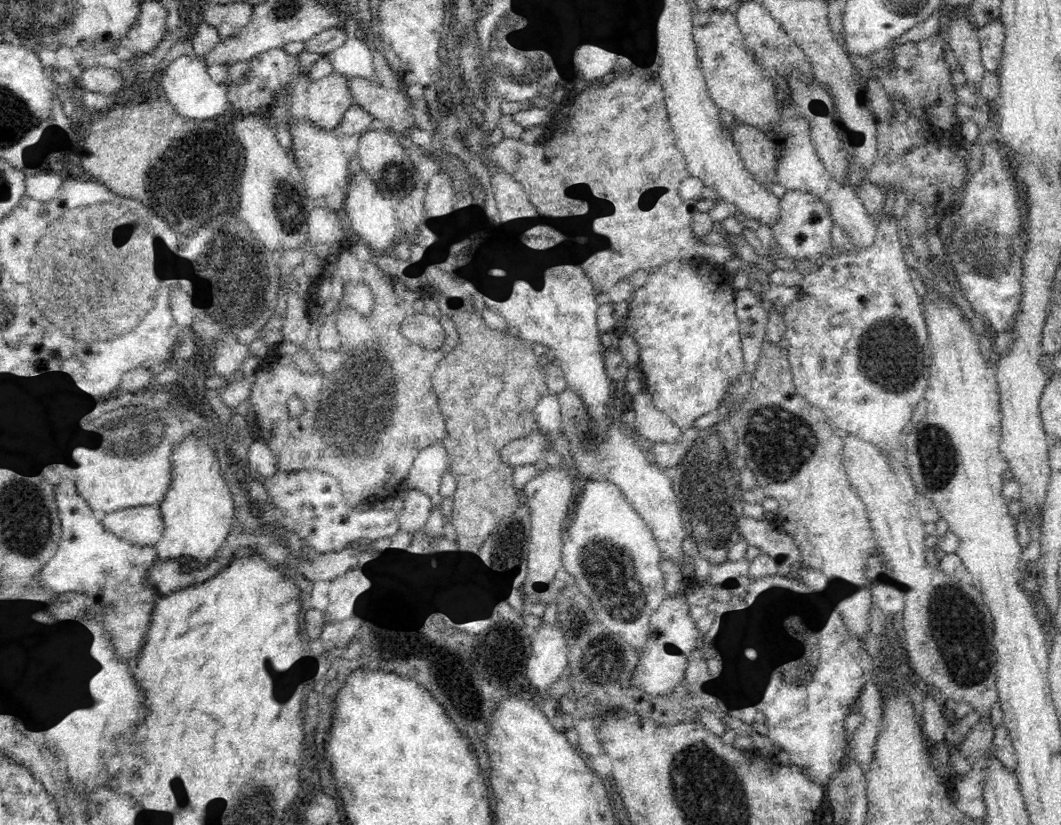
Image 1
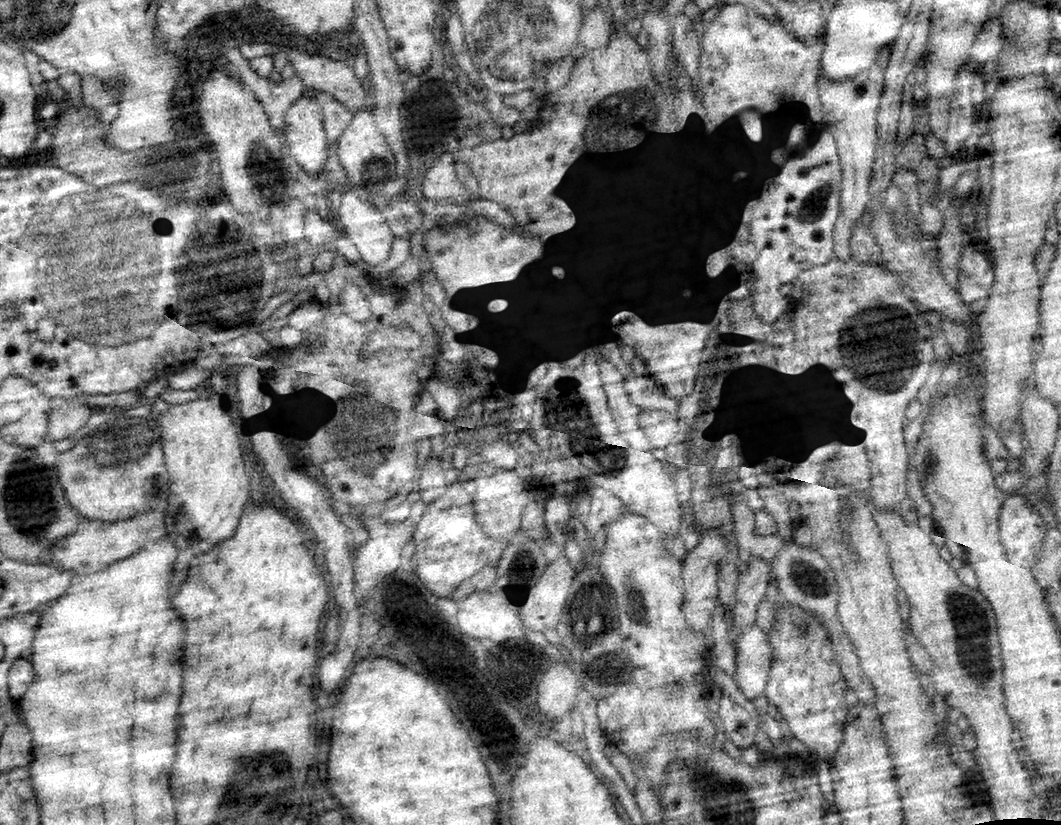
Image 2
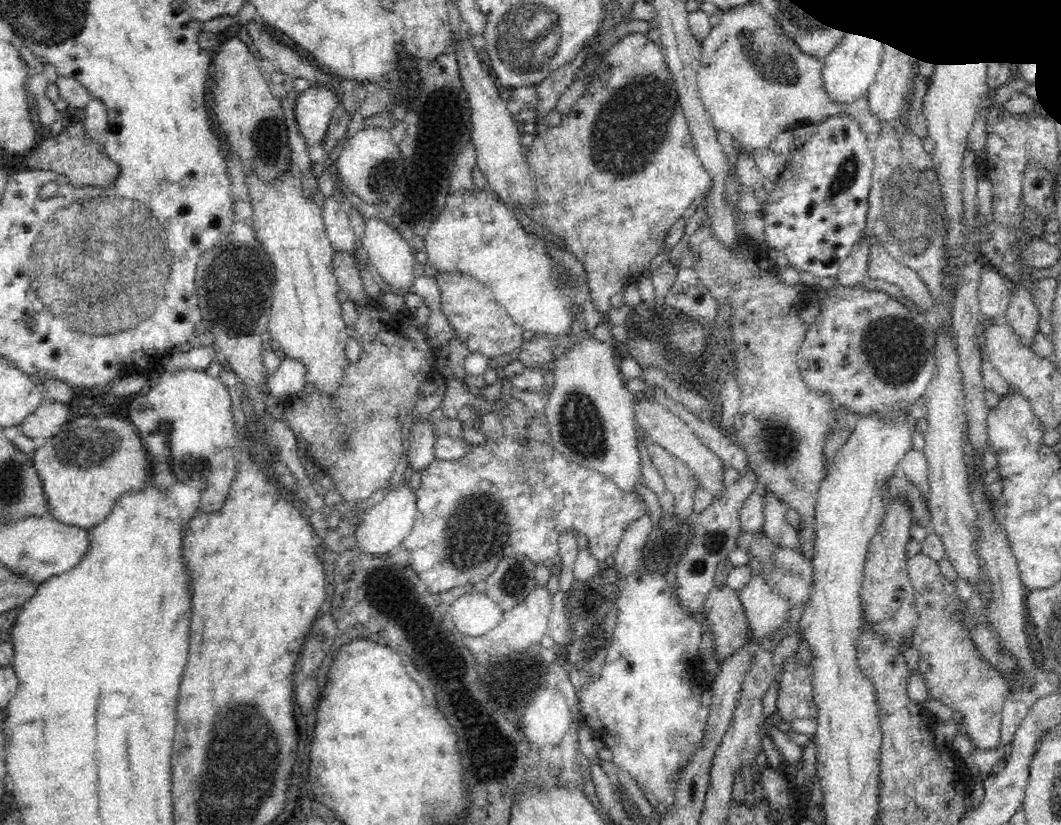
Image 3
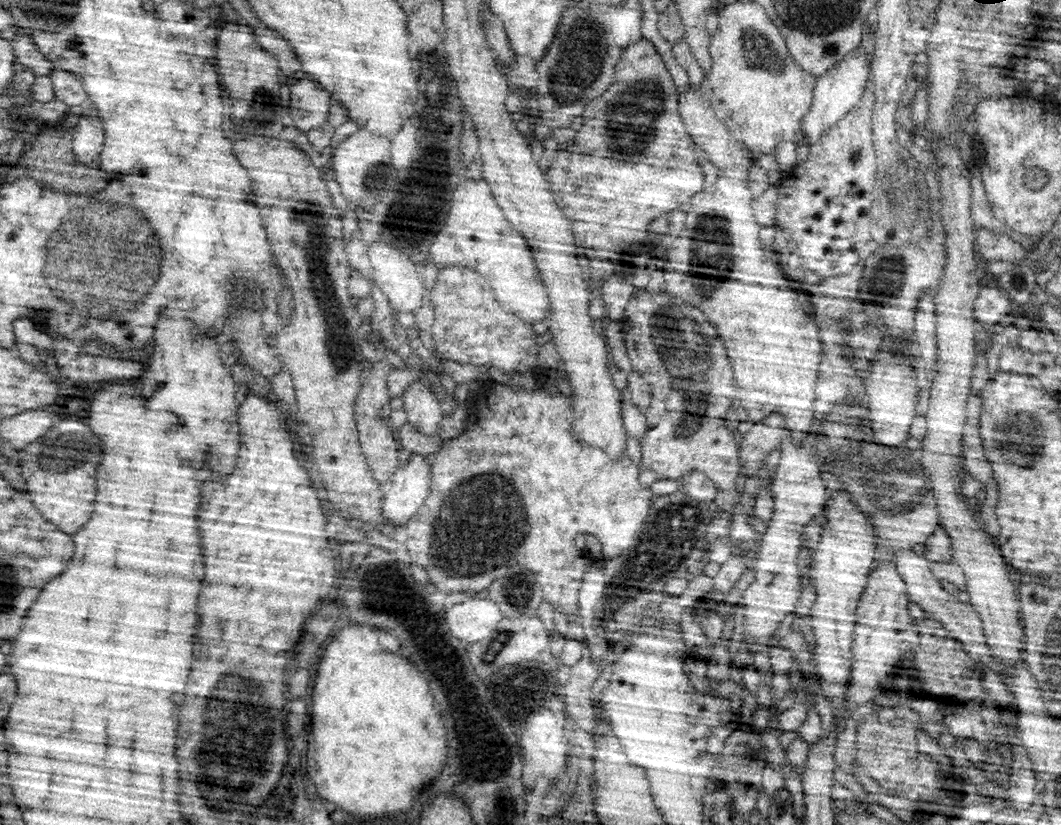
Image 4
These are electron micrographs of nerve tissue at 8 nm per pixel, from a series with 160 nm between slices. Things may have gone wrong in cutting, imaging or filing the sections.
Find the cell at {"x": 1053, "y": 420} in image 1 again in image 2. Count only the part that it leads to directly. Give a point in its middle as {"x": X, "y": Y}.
{"x": 1056, "y": 368}

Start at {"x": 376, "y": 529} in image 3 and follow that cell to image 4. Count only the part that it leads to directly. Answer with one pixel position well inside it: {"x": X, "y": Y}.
{"x": 407, "y": 491}

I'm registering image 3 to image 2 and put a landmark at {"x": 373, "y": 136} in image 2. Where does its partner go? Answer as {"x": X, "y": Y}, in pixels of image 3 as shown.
{"x": 385, "y": 140}

